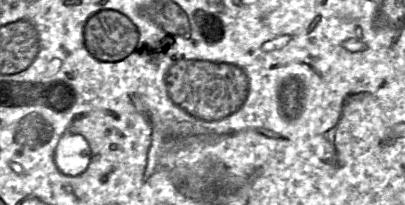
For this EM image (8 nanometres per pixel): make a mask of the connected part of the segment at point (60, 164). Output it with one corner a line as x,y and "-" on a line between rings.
71,137
62,138
54,151
54,161
58,169
71,176
81,174
90,163
90,157
90,146
74,143

